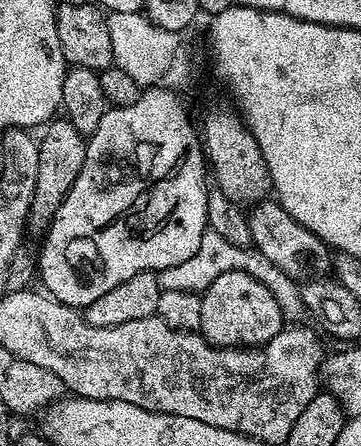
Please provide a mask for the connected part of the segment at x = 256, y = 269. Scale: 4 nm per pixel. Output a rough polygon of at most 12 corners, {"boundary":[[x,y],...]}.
{"boundary":[[212,229],[193,256],[158,271],[160,290],[202,292],[221,272],[261,280],[288,319],[304,317],[296,279]]}

